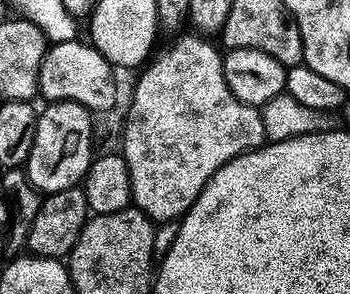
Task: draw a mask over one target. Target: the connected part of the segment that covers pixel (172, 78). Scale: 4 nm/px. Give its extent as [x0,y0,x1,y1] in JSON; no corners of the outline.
[120,33,267,223]

